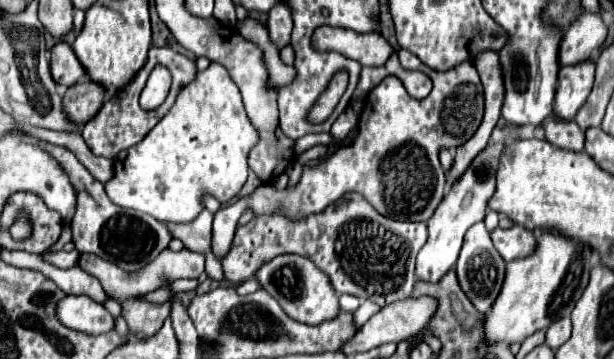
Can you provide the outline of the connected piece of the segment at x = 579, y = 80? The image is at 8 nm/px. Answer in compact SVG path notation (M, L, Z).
M586 60L582 64L560 68L558 72L558 90L554 100L554 118L574 120L578 108L586 104L594 82L594 62Z

